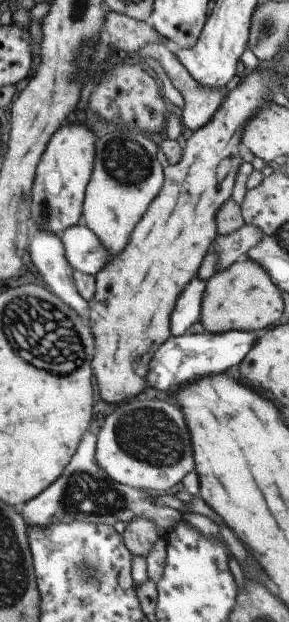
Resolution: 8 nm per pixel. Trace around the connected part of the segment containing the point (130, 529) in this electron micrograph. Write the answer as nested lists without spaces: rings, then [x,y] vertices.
[[[140,516],[132,523],[127,523],[127,528],[123,532],[126,545],[135,557],[149,556],[155,542],[161,537],[155,523],[148,518],[149,516]]]

